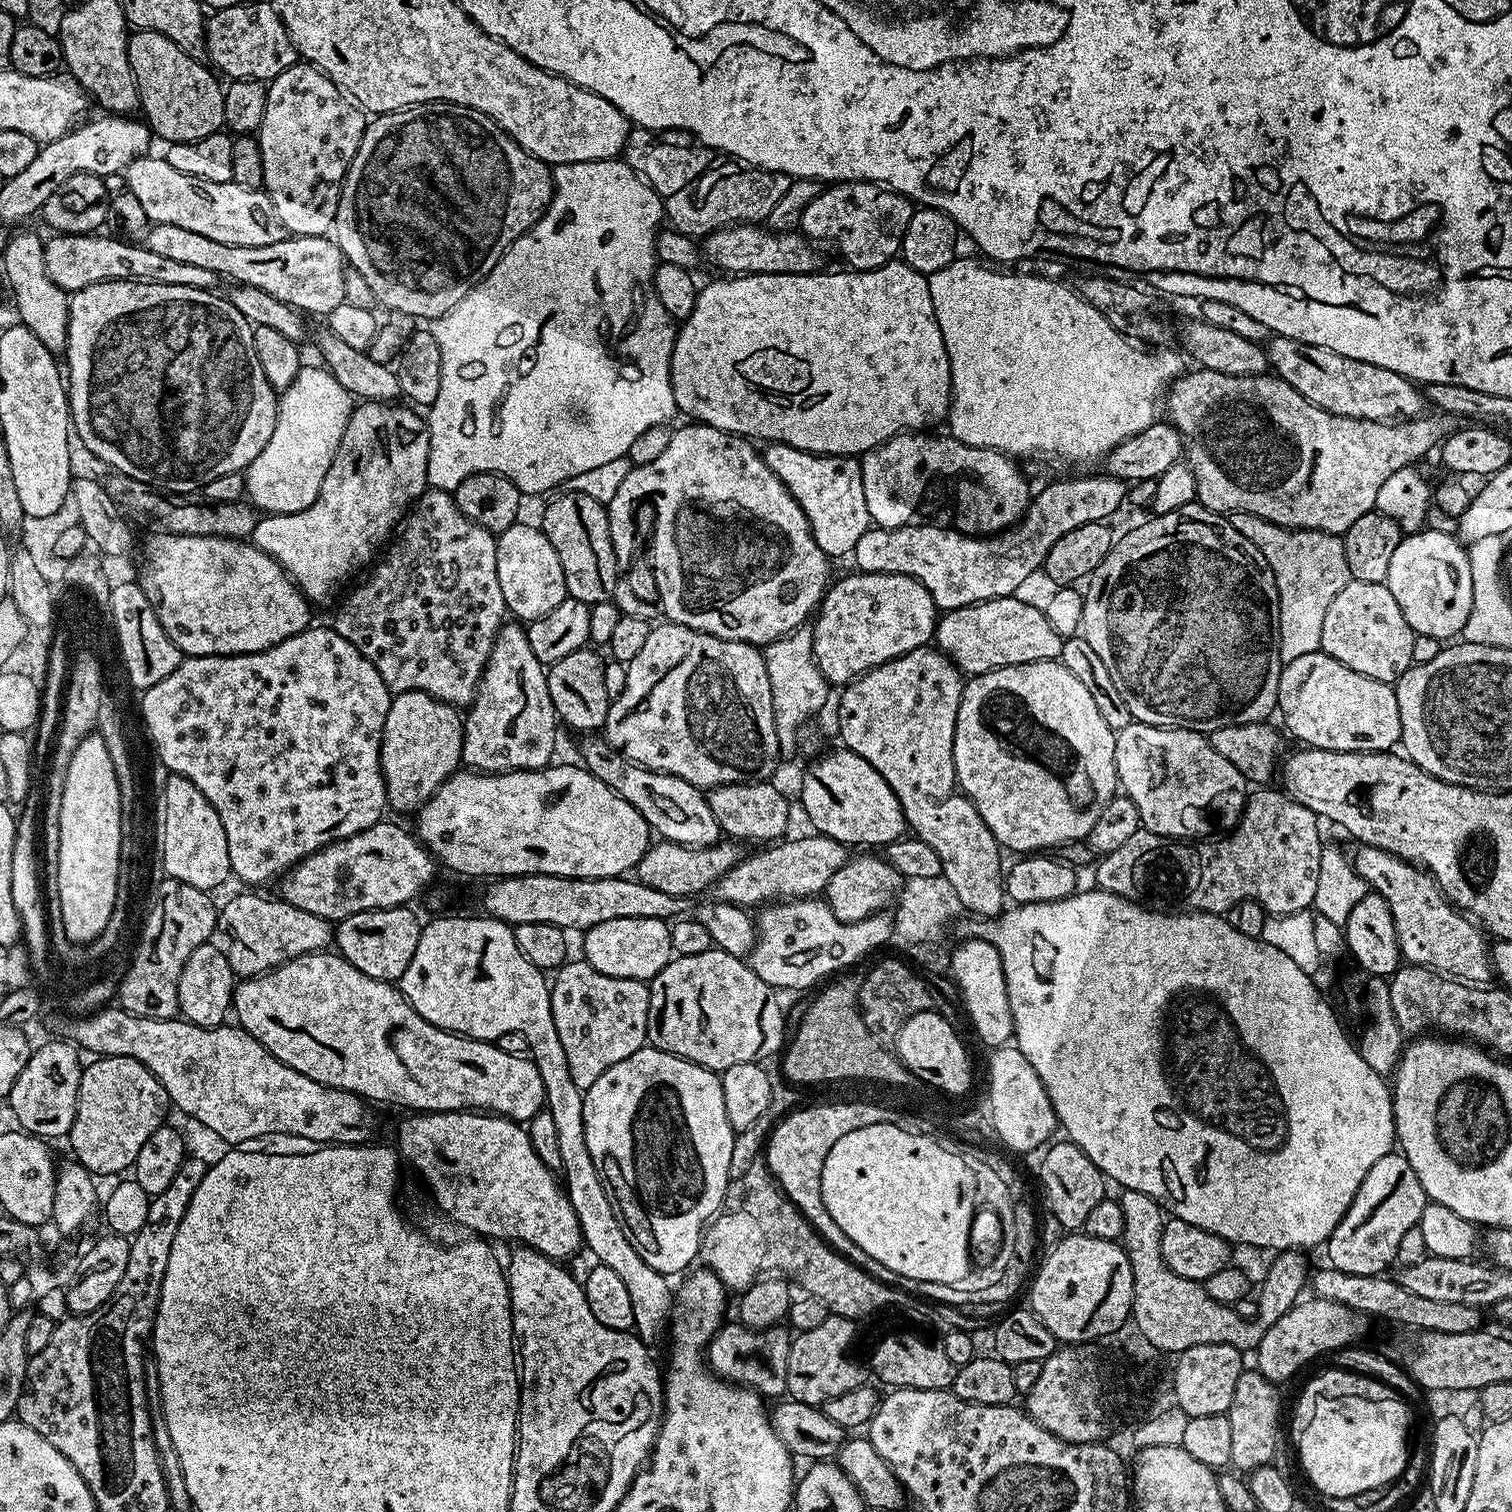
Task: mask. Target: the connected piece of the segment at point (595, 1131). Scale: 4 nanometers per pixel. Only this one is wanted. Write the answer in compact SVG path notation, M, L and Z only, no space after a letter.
M645 1046L639 1048L634 1054L630 1054L630 1058L610 1066L587 1088L584 1092L582 1118L584 1119L584 1134L586 1146L590 1150L590 1158L600 1169L605 1185L614 1193L619 1215L631 1235L632 1243L636 1245L638 1254L644 1259L646 1266L658 1270L669 1278L675 1277L675 1272L682 1271L695 1256L697 1259L701 1255L702 1229L721 1211L720 1203L723 1202L724 1195L727 1194L728 1187L730 1187L728 1171L730 1170L730 1154L734 1150L736 1141L736 1132L726 1118L726 1102L722 1094L720 1076L710 1068L703 1068L700 1064L683 1060L681 1056Z

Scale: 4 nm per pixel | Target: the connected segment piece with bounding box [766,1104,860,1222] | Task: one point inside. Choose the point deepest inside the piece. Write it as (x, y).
(798, 1148)

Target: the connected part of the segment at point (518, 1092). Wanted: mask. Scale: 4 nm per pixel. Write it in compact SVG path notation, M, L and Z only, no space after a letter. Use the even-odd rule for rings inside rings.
M321 950L318 952L305 952L302 956L295 956L293 960L287 960L286 963L281 964L279 968L273 968L271 972L267 974L261 974L259 976L254 976L251 978L244 978L235 985L234 988L234 1016L236 1016L240 1021L238 1021L239 1027L243 1031L247 1032L248 1035L253 1036L254 1039L263 1046L263 1048L268 1049L268 1053L274 1058L278 1058L286 1066L290 1066L294 1070L298 1070L302 1074L306 1074L306 1078L310 1078L314 1082L319 1084L325 1084L331 1088L341 1088L347 1092L355 1092L358 1096L363 1096L365 1100L369 1102L375 1102L375 1100L381 1100L384 1104L405 1104L408 1110L419 1110L421 1113L426 1112L463 1112L465 1110L483 1110L488 1114L499 1114L508 1117L510 1120L517 1122L527 1122L534 1118L534 1114L538 1114L542 1111L546 1104L546 1093L544 1091L544 1083L542 1082L542 1074L540 1073L540 1067L537 1066L535 1059L529 1058L528 1056L515 1056L514 1054L505 1054L503 1050L498 1050L495 1043L489 1042L487 1040L472 1040L469 1036L461 1036L454 1032L445 1032L443 1028L436 1028L430 1022L426 1022L421 1018L413 1008L410 1007L407 1000L401 994L399 987L393 986L389 981L386 980L375 980L370 978L366 974L362 974L354 966L350 966L350 962L346 962L344 957L337 954L332 950Z

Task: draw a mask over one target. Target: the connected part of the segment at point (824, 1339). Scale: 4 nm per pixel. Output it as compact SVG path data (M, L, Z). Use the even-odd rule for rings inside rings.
M825 1315L821 1324L812 1329L801 1331L791 1341L788 1350L788 1379L786 1392L793 1400L823 1406L827 1400L838 1394L846 1394L857 1387L856 1368L852 1365L852 1356L848 1351L852 1348L852 1339L856 1336L857 1325L845 1316Z

